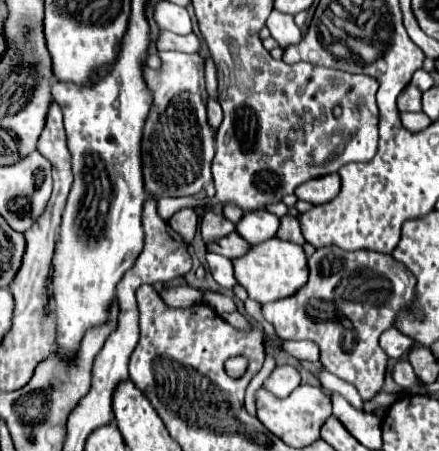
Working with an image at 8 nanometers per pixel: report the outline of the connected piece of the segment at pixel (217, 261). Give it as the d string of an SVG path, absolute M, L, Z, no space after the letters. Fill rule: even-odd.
M209 252L207 254L207 262L209 262L209 268L211 268L211 274L215 278L215 282L227 292L227 290L233 290L233 286L237 284L235 280L235 272L233 272L233 262L225 256L219 256L219 254L213 254Z

